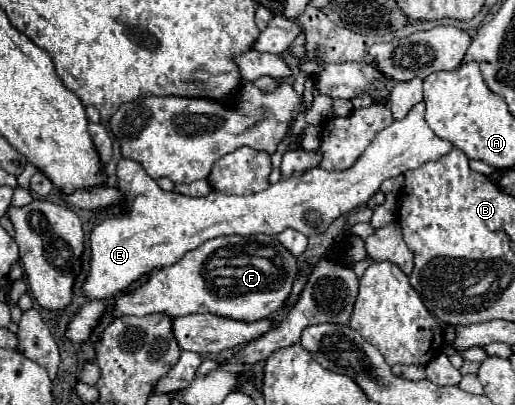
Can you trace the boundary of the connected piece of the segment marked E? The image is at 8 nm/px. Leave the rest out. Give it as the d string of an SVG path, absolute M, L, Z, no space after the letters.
M419 102L417 106L413 106L413 110L403 120L395 120L391 126L383 128L373 138L373 142L363 152L363 156L355 162L355 166L351 166L349 170L333 172L333 170L323 170L323 168L309 168L303 174L293 174L291 178L279 180L277 184L269 186L267 190L261 190L261 192L249 194L249 196L231 196L231 194L213 190L209 196L191 198L191 196L183 196L177 192L165 192L143 170L143 166L139 166L139 162L135 162L131 158L121 158L117 164L119 190L125 194L125 202L131 206L131 212L129 214L125 212L123 216L107 218L99 226L93 228L93 232L89 236L91 252L93 252L91 254L91 274L89 274L87 282L83 284L85 296L93 298L93 300L111 298L111 294L125 290L139 276L143 276L155 268L163 268L163 266L171 266L171 264L179 262L179 258L183 258L183 254L195 250L205 240L211 240L217 236L229 236L229 234L249 236L249 234L257 234L257 232L279 234L287 228L295 228L295 230L303 232L305 236L323 232L341 214L347 214L347 212L355 210L357 206L363 206L379 190L383 180L395 178L407 170L419 168L421 164L429 162L429 160L437 160L453 148L451 142L437 138L429 130L429 126L423 120L423 114L425 114L425 104Z

